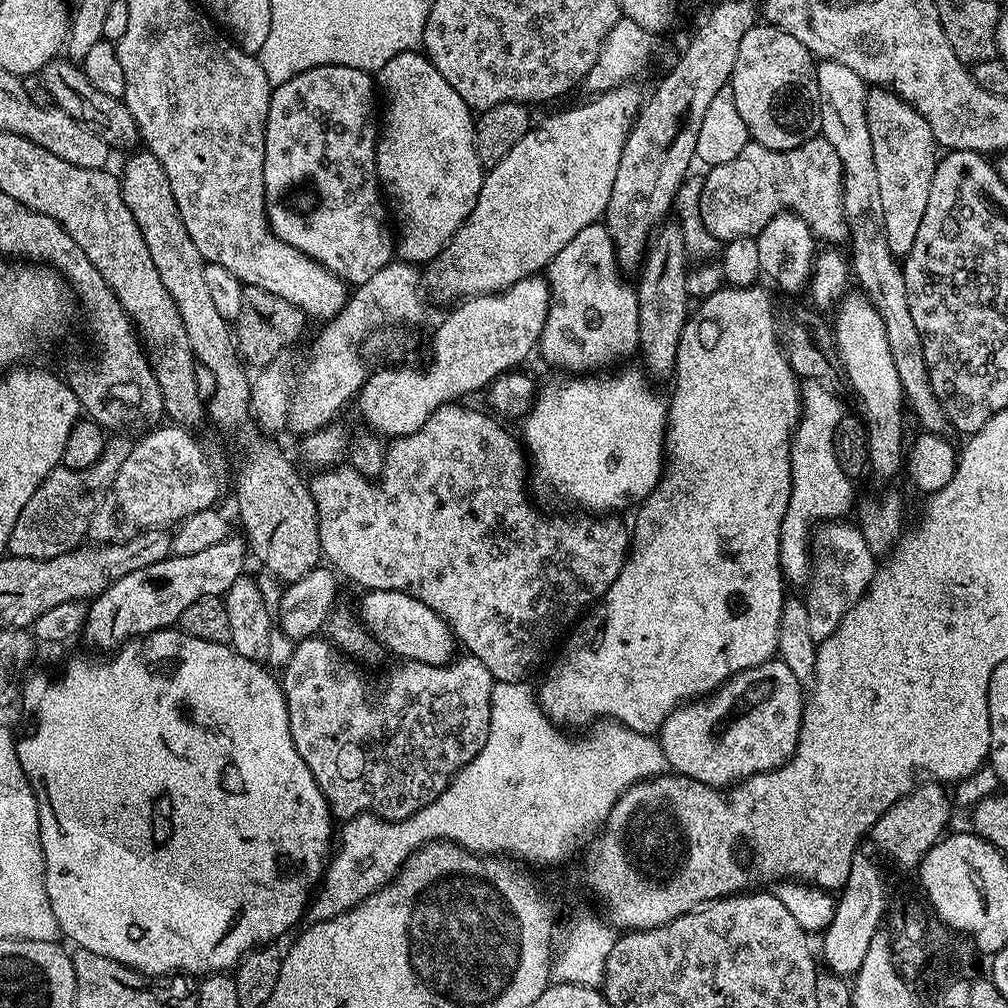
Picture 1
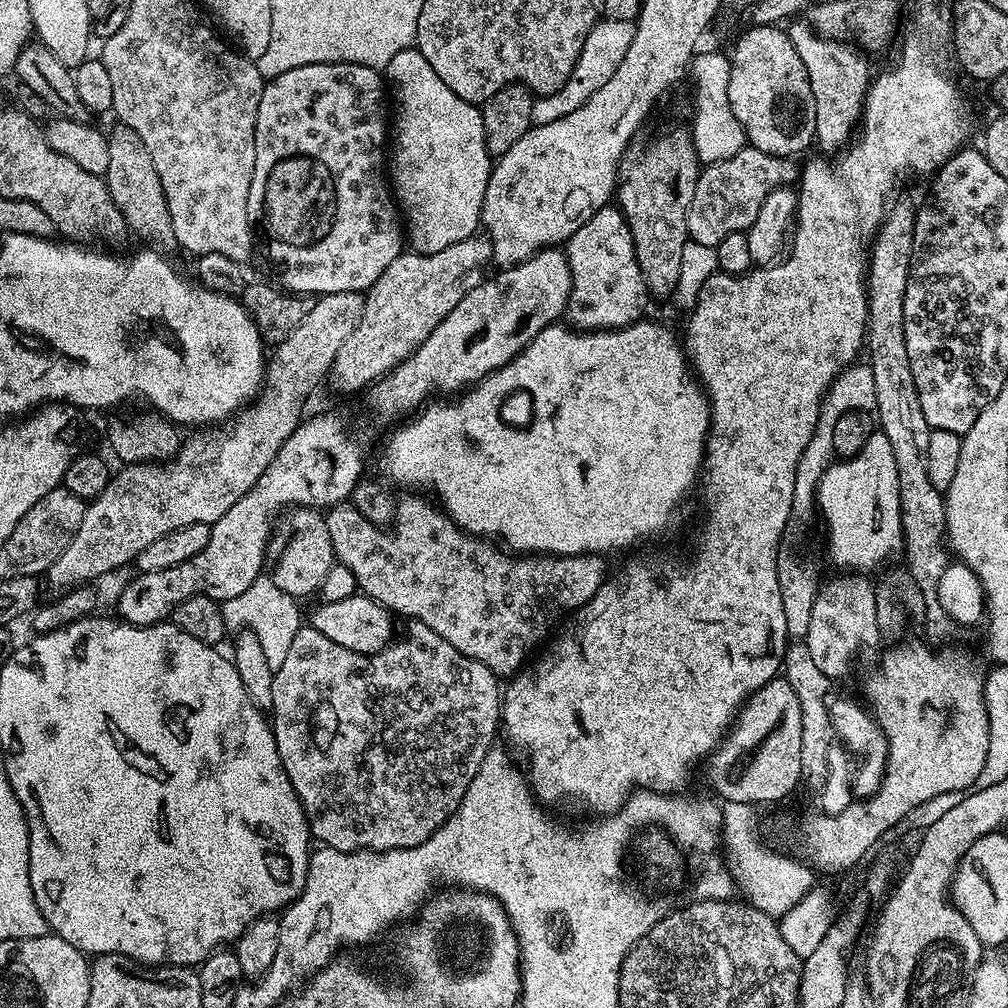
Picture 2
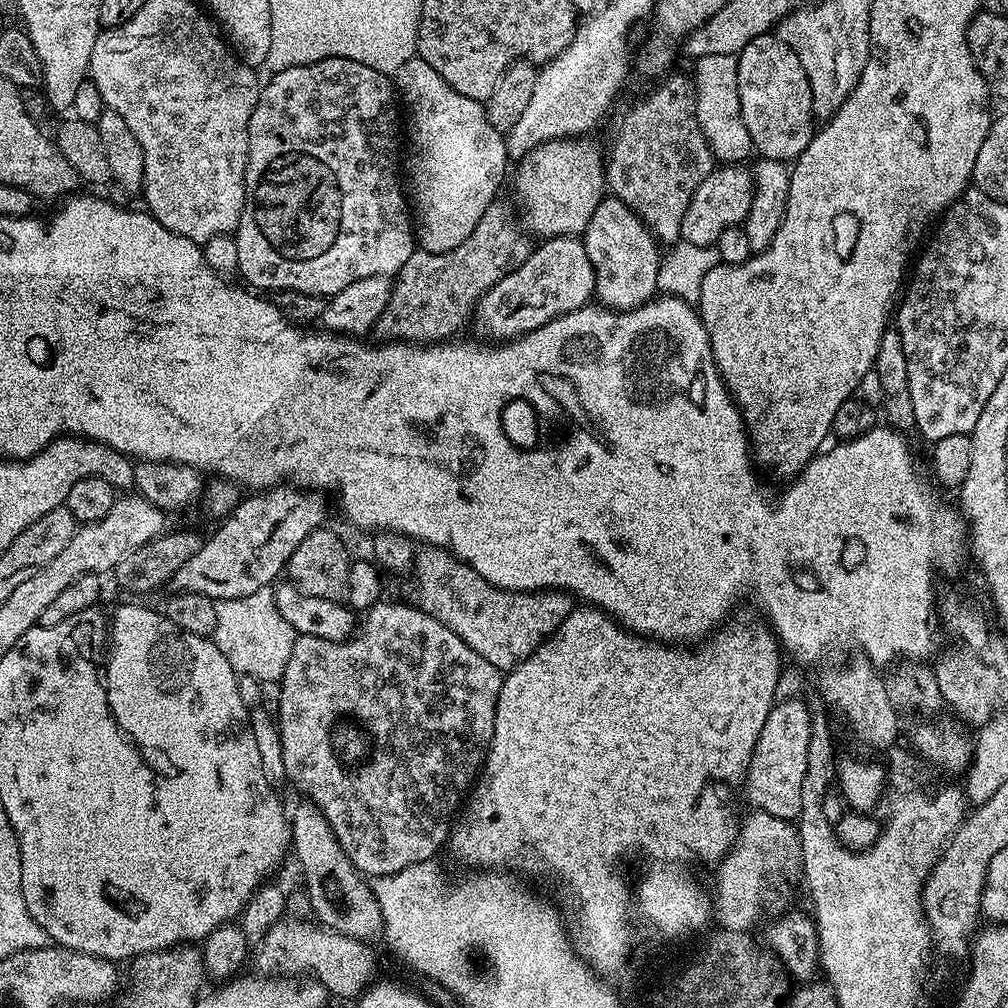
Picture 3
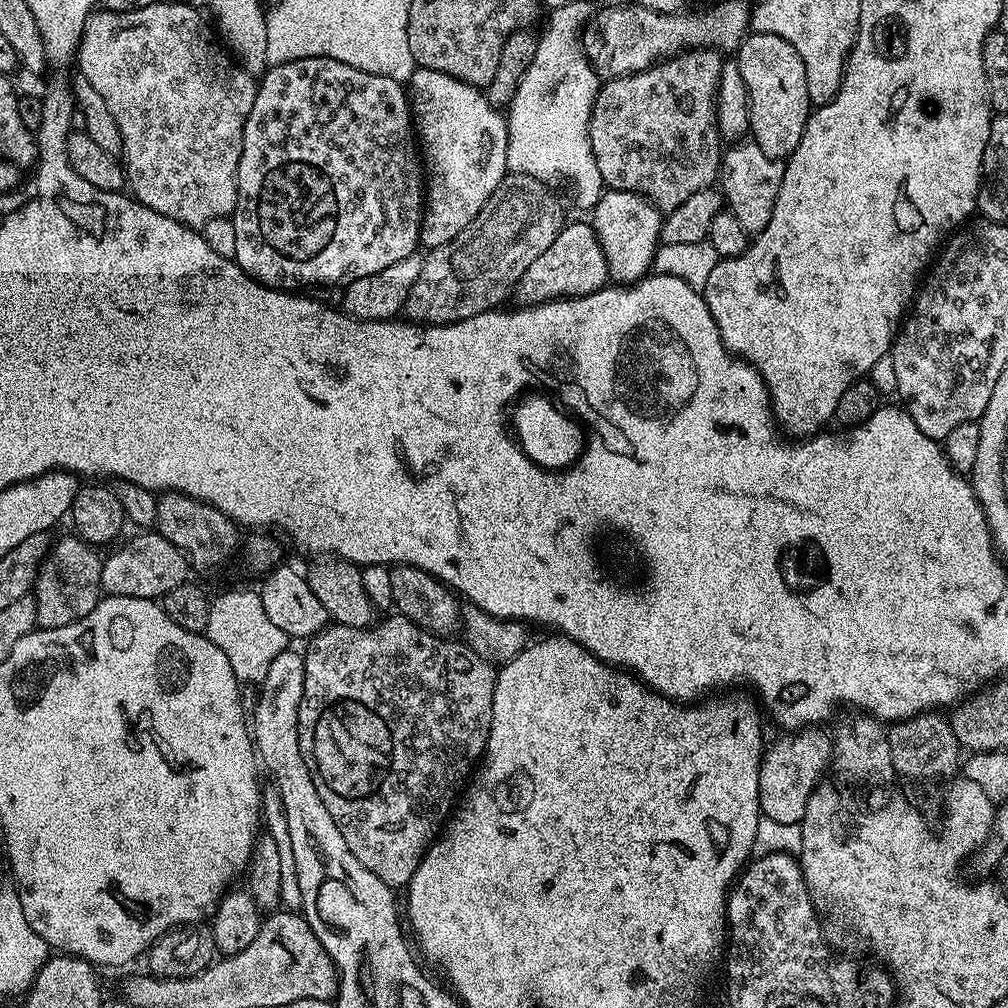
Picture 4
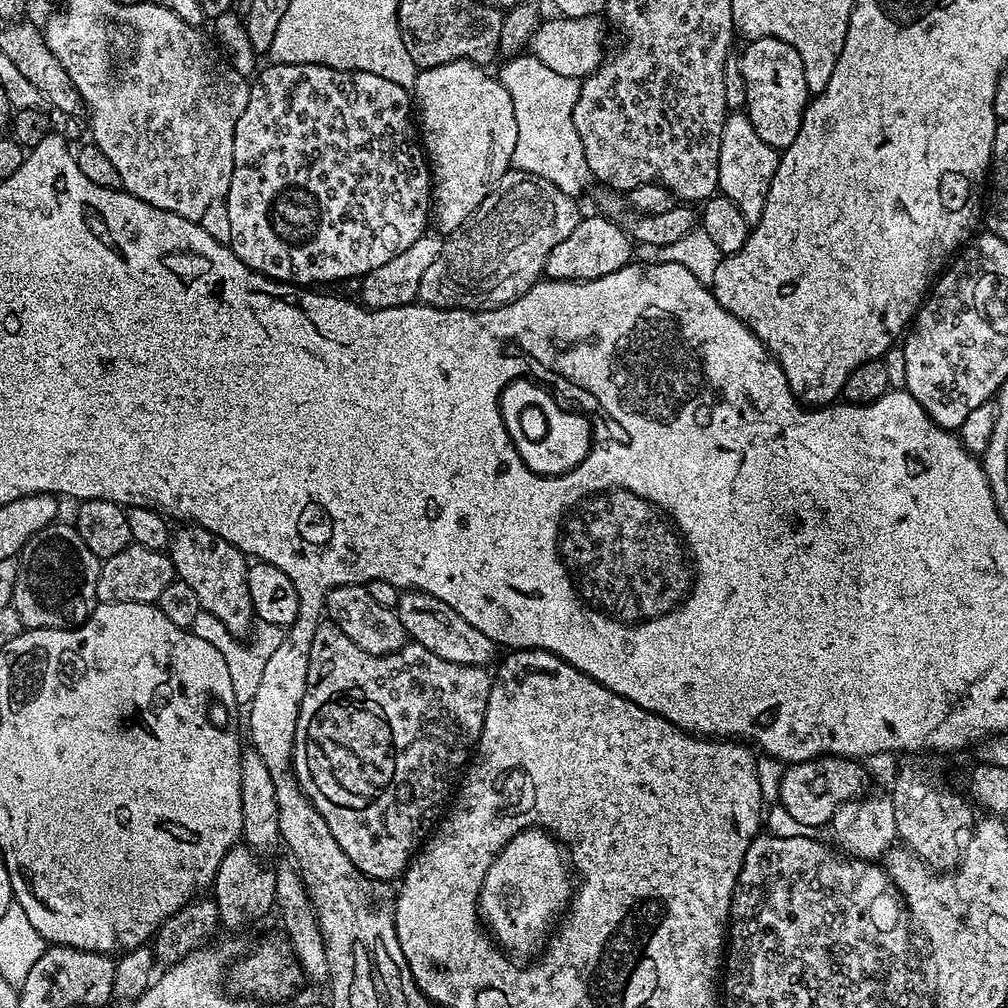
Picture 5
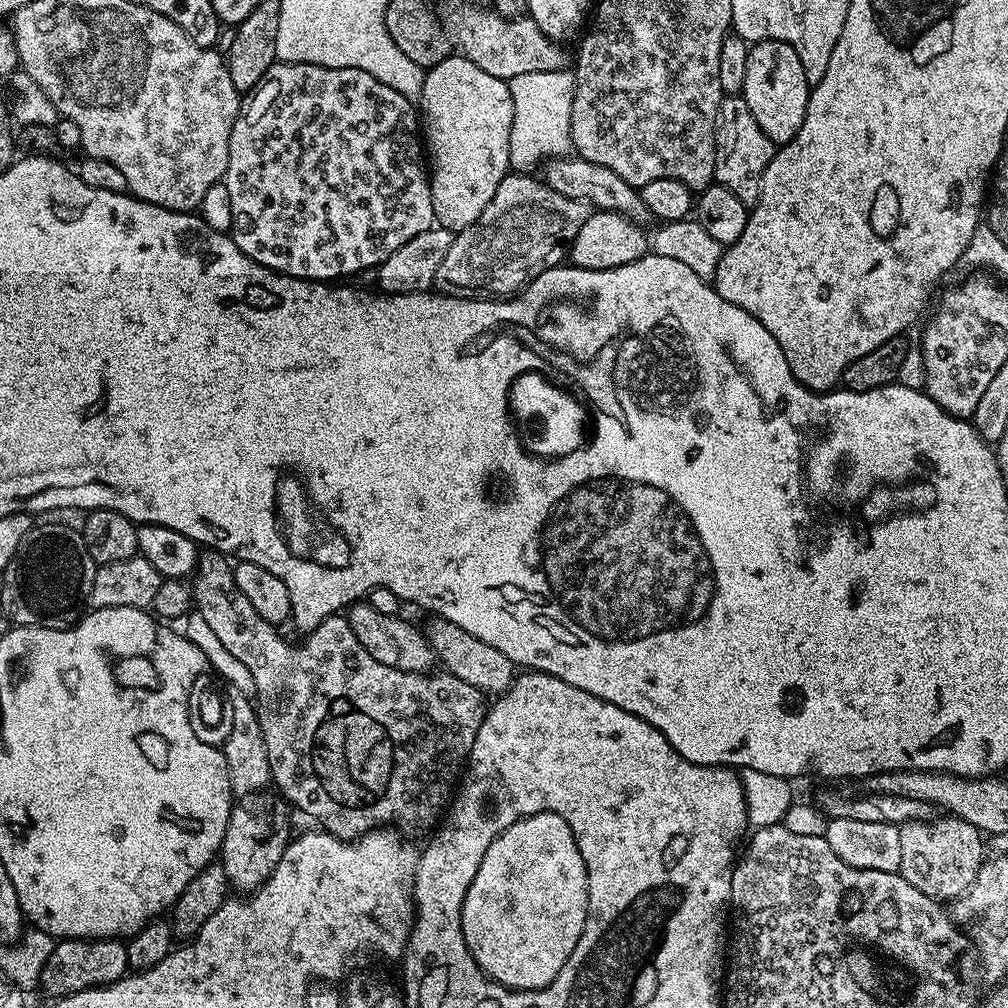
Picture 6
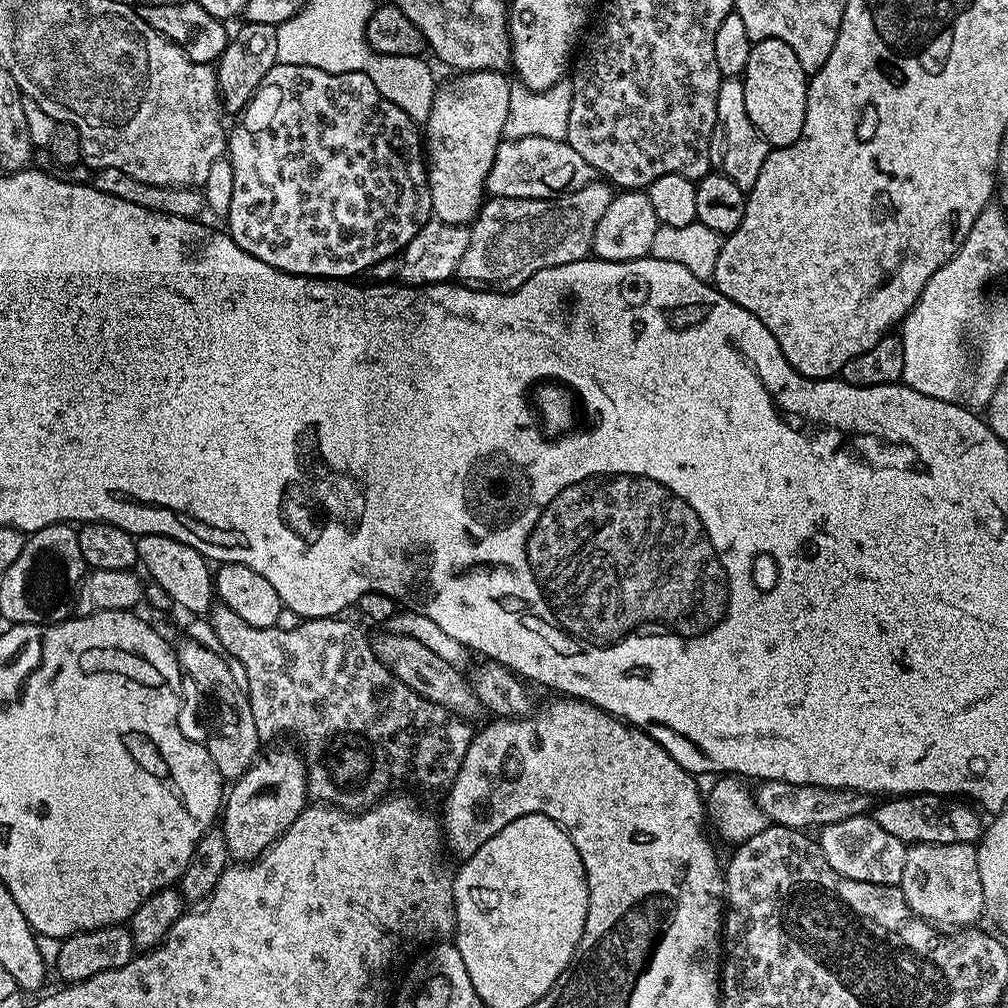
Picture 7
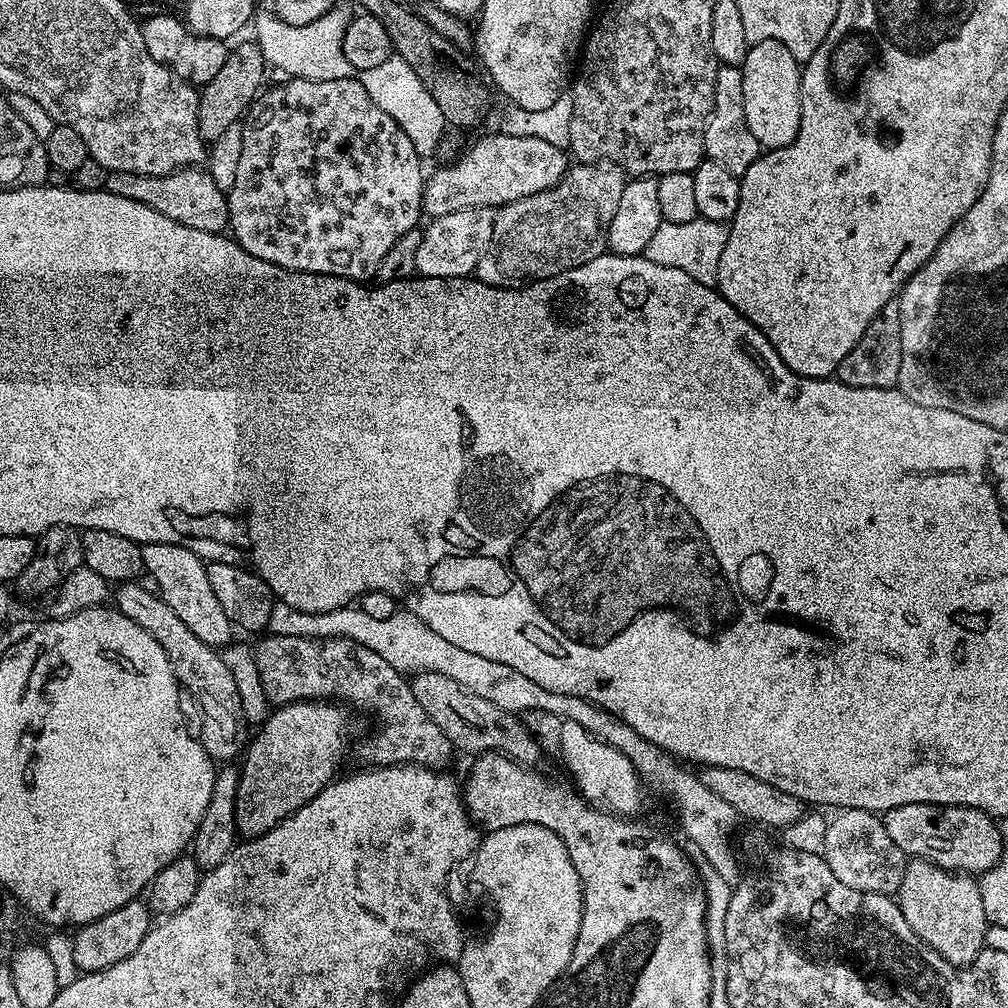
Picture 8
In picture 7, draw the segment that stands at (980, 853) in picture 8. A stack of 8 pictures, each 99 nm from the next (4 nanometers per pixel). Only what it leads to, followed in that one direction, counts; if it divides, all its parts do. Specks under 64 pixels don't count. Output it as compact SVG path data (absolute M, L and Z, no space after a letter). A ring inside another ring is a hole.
M917 794L888 798L877 803L874 808L874 824L879 831L894 834L894 838L901 840L905 846L950 843L975 845L982 835L979 815L981 813L971 803L956 798Z

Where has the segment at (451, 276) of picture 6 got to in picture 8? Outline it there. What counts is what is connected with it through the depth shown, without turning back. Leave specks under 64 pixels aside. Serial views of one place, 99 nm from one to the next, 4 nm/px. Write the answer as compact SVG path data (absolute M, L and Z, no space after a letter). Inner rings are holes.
M577 163L569 167L568 173L550 190L522 198L518 202L501 204L492 217L492 240L478 262L475 279L499 288L519 288L534 280L574 270L574 266L582 266L605 255L609 251L610 222L614 222L614 214L618 214L618 202L622 202L625 183L626 173L619 164Z

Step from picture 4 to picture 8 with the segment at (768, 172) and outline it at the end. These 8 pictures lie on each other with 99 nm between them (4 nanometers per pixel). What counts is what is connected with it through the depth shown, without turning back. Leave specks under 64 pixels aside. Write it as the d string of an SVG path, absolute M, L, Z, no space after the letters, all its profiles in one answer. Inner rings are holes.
M720 66L716 69L714 82L714 102L712 113L704 127L704 155L709 160L726 166L730 174L741 177L754 166L754 162L762 154L758 138L750 134L750 126L746 126L746 106L742 98L742 74L736 66Z

